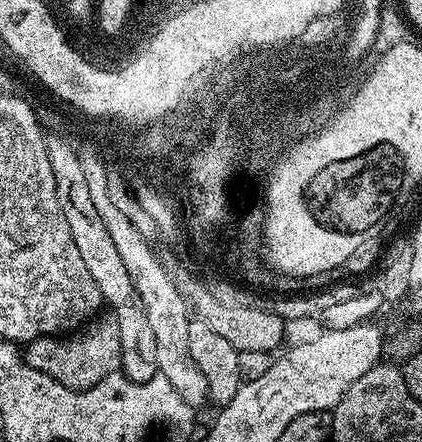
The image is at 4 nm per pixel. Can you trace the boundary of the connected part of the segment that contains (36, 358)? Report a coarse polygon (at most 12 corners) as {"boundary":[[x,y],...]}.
{"boundary":[[114,315],[26,344],[27,364],[71,391],[120,370]]}

